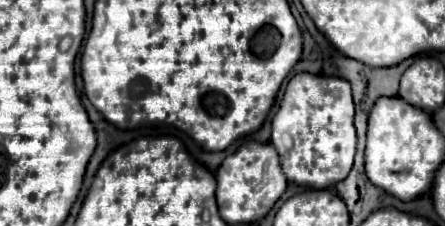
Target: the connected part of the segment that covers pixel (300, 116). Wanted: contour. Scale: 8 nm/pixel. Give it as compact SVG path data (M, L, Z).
M298 73L288 81L282 105L272 119L272 145L284 165L288 181L310 187L330 189L350 173L356 153L354 103L350 83L340 77Z

